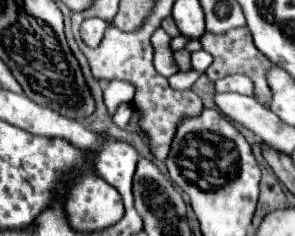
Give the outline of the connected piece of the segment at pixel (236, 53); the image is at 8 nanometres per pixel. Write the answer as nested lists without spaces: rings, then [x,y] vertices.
[[[238,28],[238,30],[230,30],[224,36],[214,36],[214,34],[204,34],[200,38],[200,44],[206,52],[212,54],[214,62],[212,66],[206,70],[206,76],[216,82],[218,78],[224,78],[226,74],[244,74],[248,78],[252,78],[254,82],[254,98],[268,106],[272,102],[272,90],[268,86],[268,70],[274,66],[272,60],[268,60],[266,56],[260,54],[260,50],[256,50],[256,44],[252,42],[252,34],[248,28]]]

